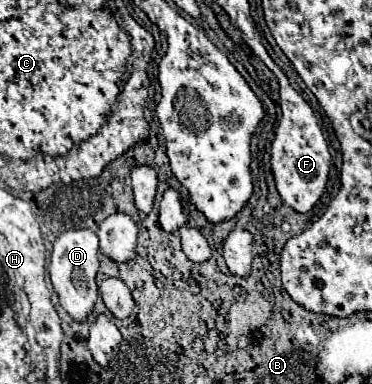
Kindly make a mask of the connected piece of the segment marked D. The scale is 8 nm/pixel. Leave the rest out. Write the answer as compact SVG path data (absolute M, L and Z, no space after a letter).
M88 228L62 232L54 242L48 272L50 272L52 286L58 292L60 306L68 312L68 316L72 316L72 320L84 322L90 316L90 312L94 310L94 304L98 298L98 286L96 286L98 236Z

